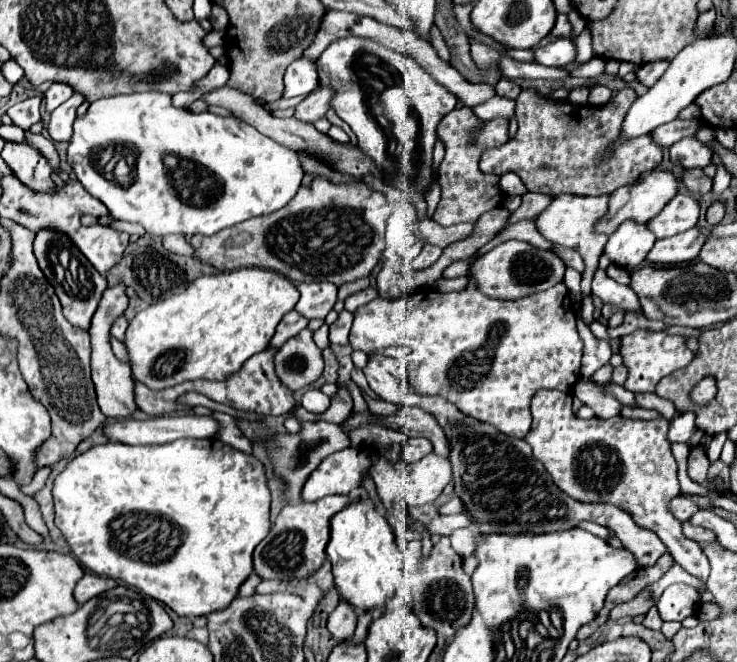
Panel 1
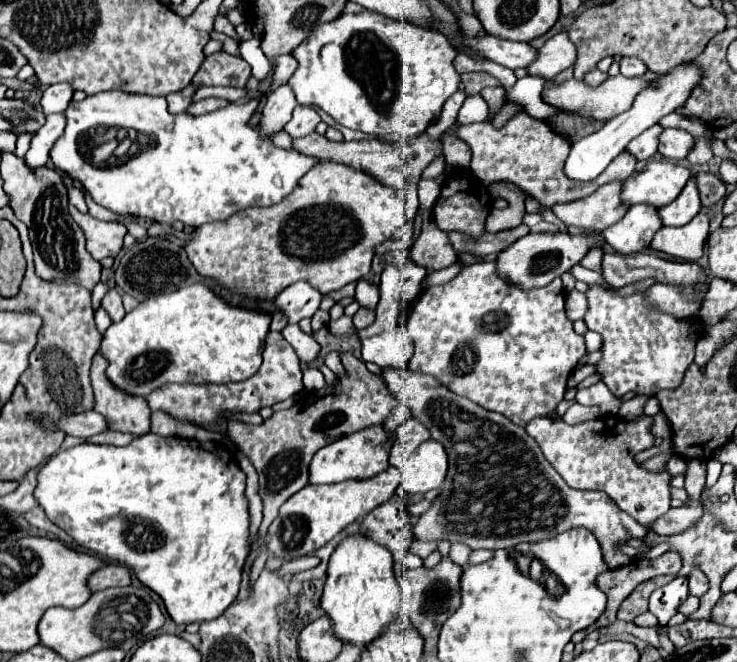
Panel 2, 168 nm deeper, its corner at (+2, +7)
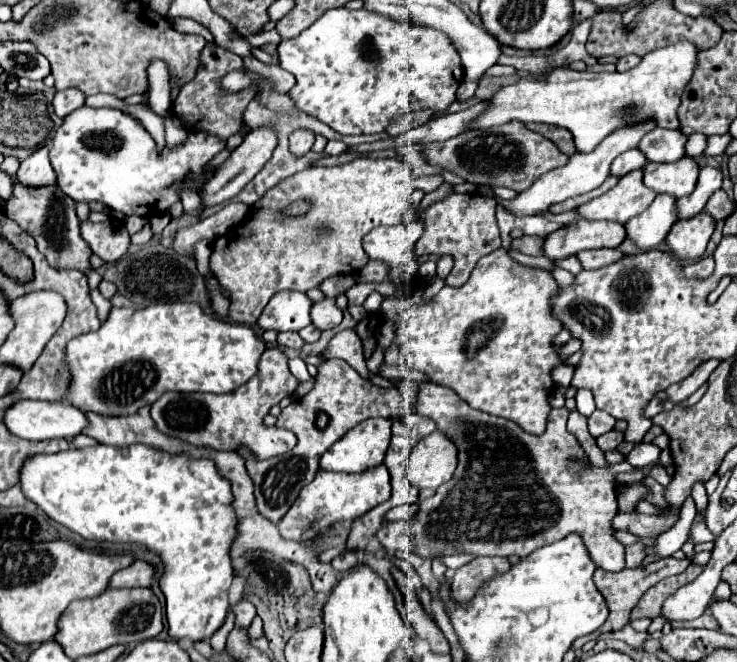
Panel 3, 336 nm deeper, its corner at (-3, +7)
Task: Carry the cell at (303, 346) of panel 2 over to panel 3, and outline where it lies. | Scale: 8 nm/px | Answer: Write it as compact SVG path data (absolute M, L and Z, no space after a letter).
M280 332L280 334L278 334L278 346L280 346L280 348L300 350L300 348L304 346L304 340L300 338L298 332Z

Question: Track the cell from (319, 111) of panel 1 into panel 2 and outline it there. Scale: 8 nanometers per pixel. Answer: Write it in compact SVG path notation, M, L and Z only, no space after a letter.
M295 106L293 110L293 118L285 124L285 132L293 138L299 136L307 136L309 132L315 130L315 126L321 122L319 114L315 108L311 106Z

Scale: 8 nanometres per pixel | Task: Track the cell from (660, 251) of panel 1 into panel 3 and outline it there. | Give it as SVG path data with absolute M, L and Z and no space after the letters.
M702 210L702 214L696 214L694 218L678 220L666 236L666 244L678 258L700 260L714 232L714 224L716 220Z

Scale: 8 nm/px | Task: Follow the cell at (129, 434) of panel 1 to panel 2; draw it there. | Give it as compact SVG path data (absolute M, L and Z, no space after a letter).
M93 410L61 418L57 422L57 426L61 430L65 430L65 434L81 436L81 438L89 438L89 436L95 436L95 434L109 430L109 426L105 426L105 418L101 418L101 414L95 414Z

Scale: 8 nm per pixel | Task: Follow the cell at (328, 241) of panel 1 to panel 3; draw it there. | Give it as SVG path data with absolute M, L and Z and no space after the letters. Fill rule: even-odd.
M360 158L344 166L314 166L304 172L298 172L274 188L270 188L246 216L244 222L234 226L228 234L220 236L212 244L210 270L216 280L230 290L230 318L232 322L254 326L276 292L282 290L310 290L318 288L322 280L336 274L356 274L368 262L368 256L362 248L362 238L376 226L394 226L402 222L402 216L408 212L408 198L412 196L412 170L402 158ZM304 198L312 208L304 216L284 216L280 210L290 202Z

